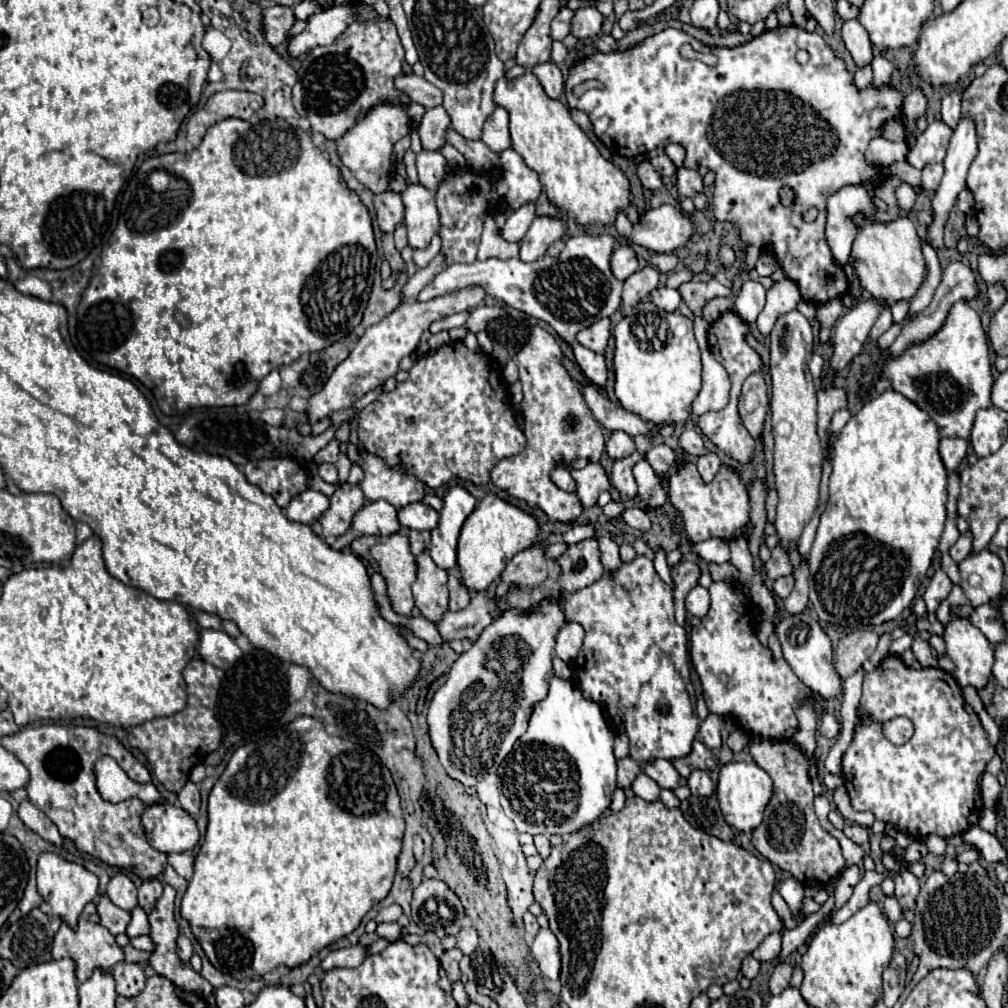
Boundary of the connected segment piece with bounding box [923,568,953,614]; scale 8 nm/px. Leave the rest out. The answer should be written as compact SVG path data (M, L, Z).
M937 568L935 574L929 580L929 586L927 586L925 594L923 594L923 600L927 604L929 614L935 612L943 600L947 600L951 588L953 588L953 582L949 580L949 576L941 568Z

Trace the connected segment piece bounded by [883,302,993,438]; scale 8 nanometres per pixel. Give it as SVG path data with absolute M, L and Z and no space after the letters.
M957 302L943 328L921 346L909 348L903 356L889 360L883 376L891 380L893 390L931 414L941 436L969 438L977 410L991 406L993 386L989 346L979 314L967 302Z

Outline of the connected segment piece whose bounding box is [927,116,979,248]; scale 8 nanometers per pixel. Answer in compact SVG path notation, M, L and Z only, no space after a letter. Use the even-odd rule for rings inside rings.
M963 116L951 136L951 144L949 144L949 150L947 150L947 156L945 156L945 176L941 180L941 186L939 190L933 194L933 210L935 210L935 218L933 218L933 224L927 228L929 232L929 238L927 242L933 246L933 248L941 248L943 246L943 226L945 226L945 220L947 220L947 214L949 210L955 206L955 200L957 200L957 194L965 188L965 176L967 176L967 170L977 154L977 144L979 144L979 138L977 138L977 130L975 130L975 122L971 122L971 118Z

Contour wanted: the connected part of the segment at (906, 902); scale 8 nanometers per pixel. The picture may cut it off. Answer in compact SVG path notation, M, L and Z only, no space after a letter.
M903 870L895 878L895 898L899 900L903 910L909 910L915 906L915 898L919 894L919 880L909 872Z

